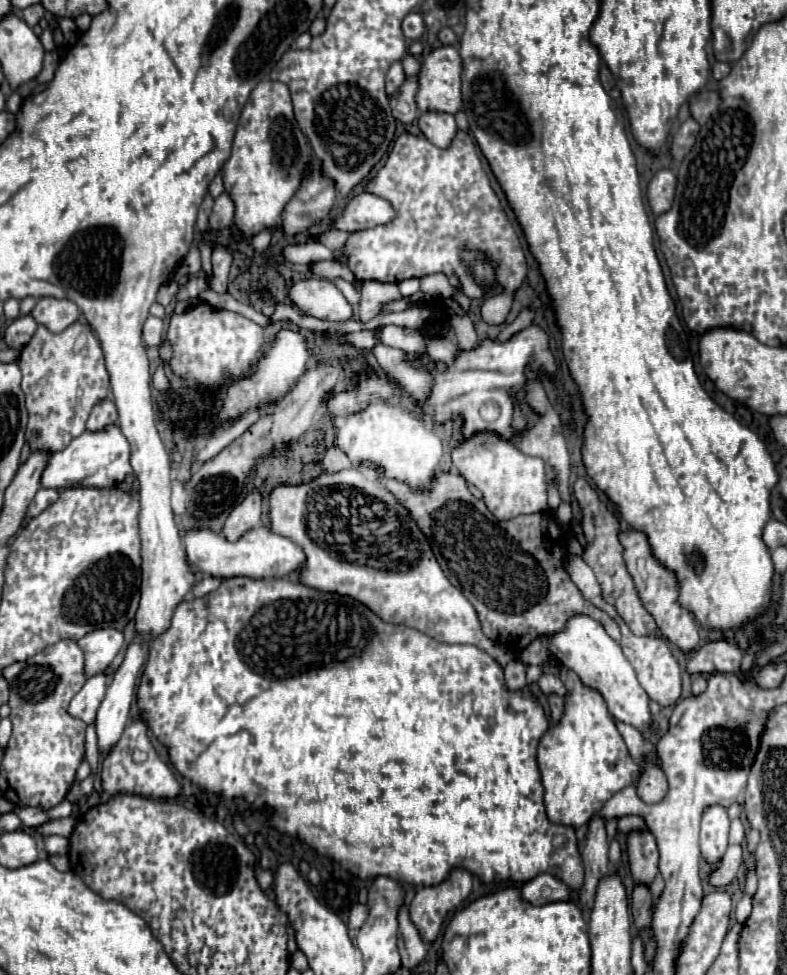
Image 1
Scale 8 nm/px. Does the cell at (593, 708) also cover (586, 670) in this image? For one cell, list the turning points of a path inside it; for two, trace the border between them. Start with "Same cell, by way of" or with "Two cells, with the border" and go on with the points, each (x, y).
Two cells, with the border (548, 663), (552, 661), (563, 663), (581, 678), (583, 684), (598, 690), (605, 699), (609, 712), (616, 721)

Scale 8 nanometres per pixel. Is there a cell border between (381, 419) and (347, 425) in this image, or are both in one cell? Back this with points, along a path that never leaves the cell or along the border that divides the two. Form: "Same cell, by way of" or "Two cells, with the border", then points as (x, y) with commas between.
Same cell, by way of (367, 431)

